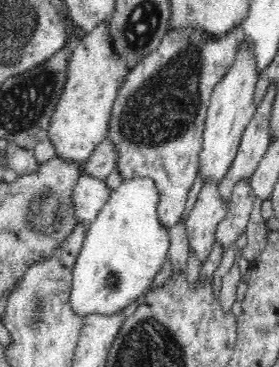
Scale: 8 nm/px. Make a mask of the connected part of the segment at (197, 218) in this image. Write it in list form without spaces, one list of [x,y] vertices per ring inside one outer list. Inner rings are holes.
[[[213,180],[204,181],[185,222],[189,248],[201,265],[212,253],[217,224],[226,216],[228,209],[228,202],[222,200],[218,192],[218,184]]]

